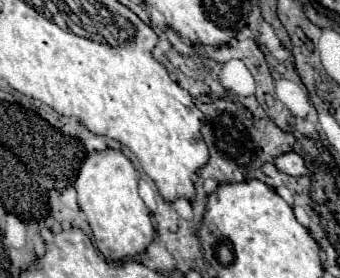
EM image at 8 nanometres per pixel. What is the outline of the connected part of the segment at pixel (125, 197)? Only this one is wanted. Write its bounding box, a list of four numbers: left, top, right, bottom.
[75,149,155,259]

